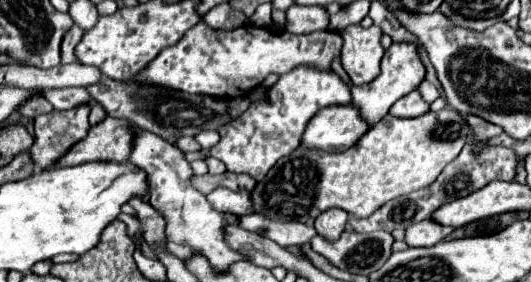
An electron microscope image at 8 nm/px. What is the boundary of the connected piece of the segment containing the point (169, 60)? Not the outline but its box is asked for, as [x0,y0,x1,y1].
[135,22,341,98]

